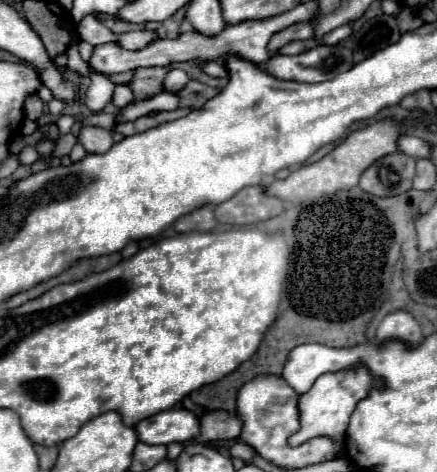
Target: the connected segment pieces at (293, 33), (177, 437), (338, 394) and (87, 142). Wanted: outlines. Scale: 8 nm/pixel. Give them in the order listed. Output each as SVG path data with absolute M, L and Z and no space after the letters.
M295 23L271 37L269 51L277 51L279 47L283 47L291 41L305 41L309 37L313 37L313 23Z
M167 409L135 425L139 441L147 445L169 445L173 441L185 443L199 433L199 421L185 409Z
M357 367L357 369L351 369L351 371L339 371L337 375L335 373L327 373L327 375L319 377L315 381L315 385L307 393L303 393L299 397L299 405L297 407L299 407L299 423L301 423L301 427L299 427L297 433L293 433L289 437L289 445L297 447L297 445L303 445L305 441L309 441L313 437L329 437L331 441L343 441L351 413L353 413L357 401L361 401L363 397L367 397L371 385L373 385L373 377L369 375L369 371L365 367Z
M83 127L79 143L85 147L87 153L107 153L115 145L113 135L107 129L99 127Z

